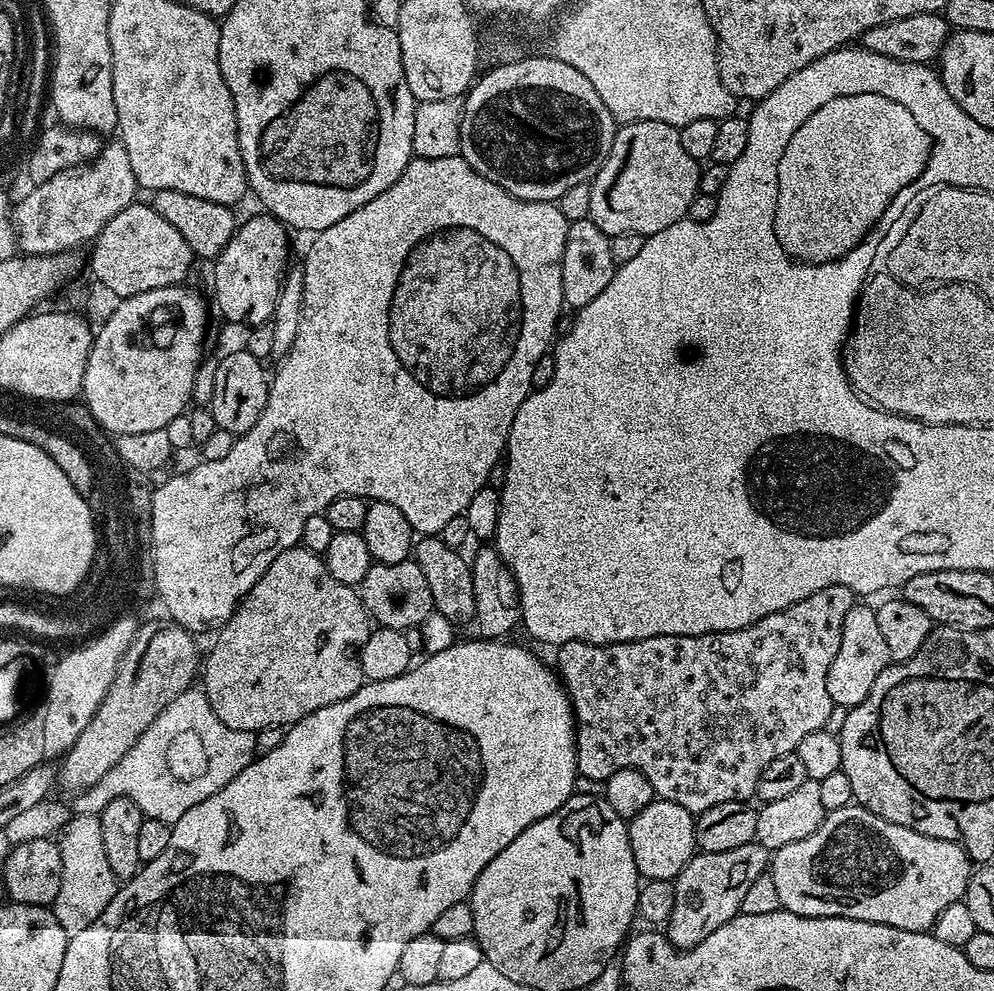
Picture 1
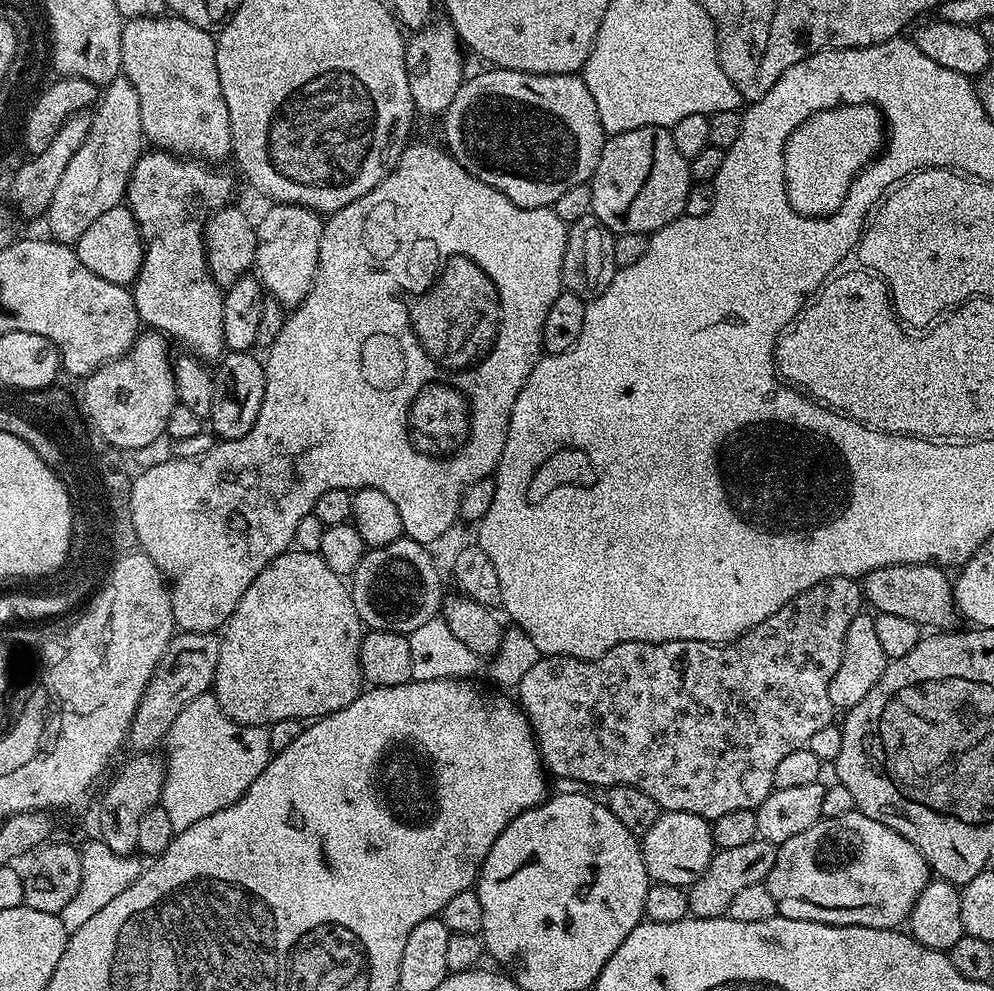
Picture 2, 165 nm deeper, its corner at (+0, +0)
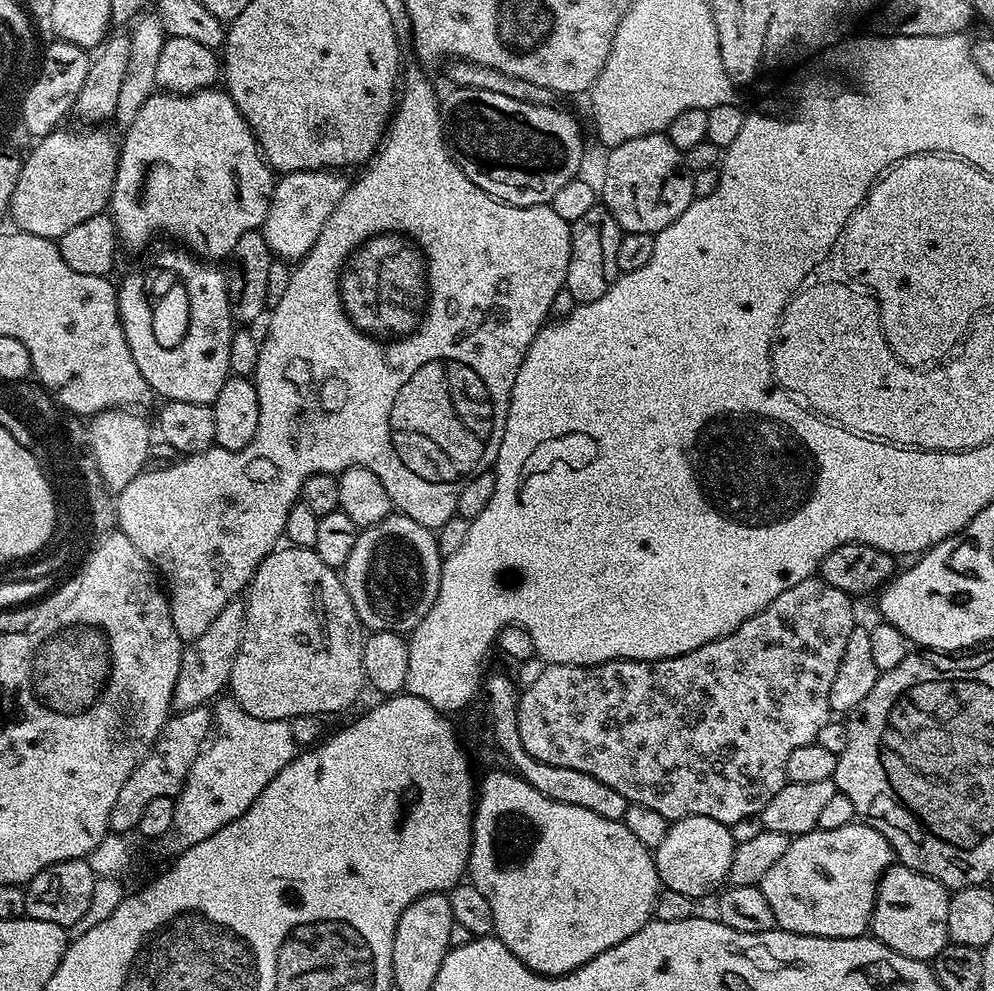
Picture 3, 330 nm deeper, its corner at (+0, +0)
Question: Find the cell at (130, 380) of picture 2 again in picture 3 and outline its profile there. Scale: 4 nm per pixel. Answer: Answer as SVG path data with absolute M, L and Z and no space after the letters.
M109 408L106 412L100 412L91 417L92 424L86 431L86 441L92 448L92 454L97 460L98 470L105 482L105 486L112 494L119 494L134 478L138 478L145 471L150 457L148 451L154 442L154 432L148 424L132 410Z

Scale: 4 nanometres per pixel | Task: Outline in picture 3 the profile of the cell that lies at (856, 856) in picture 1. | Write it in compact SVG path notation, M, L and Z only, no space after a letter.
M853 822L839 830L807 832L789 843L786 854L766 870L759 887L774 910L776 928L803 936L829 936L830 938L854 938L869 931L872 907L876 905L876 888L884 877L884 871L894 864L892 847L868 824Z

